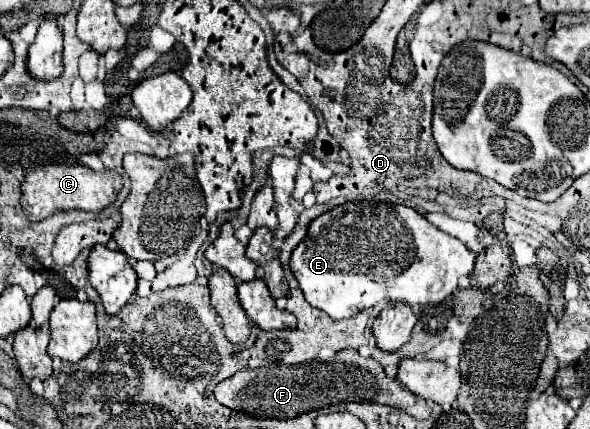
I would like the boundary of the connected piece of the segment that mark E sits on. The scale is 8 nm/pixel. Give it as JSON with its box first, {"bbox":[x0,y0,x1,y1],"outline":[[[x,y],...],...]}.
{"bbox":[290,202,476,320],"outline":[[[348,202],[308,226],[308,236],[292,252],[290,268],[308,302],[340,320],[384,298],[410,306],[442,302],[456,290],[458,278],[472,272],[474,260],[476,256],[458,238],[432,226],[414,208],[388,202]]]}

